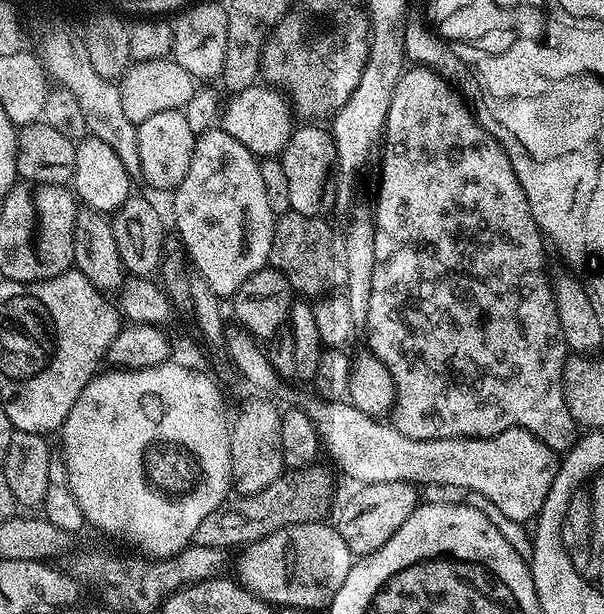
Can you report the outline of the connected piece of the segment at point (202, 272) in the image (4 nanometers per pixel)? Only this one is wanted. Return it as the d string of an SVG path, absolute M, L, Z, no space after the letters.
M213 128L206 131L205 134L197 137L194 144L194 156L190 156L190 172L186 172L186 176L182 180L182 184L176 187L172 198L172 214L176 217L176 230L181 245L184 246L184 253L187 260L194 267L195 273L199 277L206 280L206 284L210 284L212 289L221 300L231 299L233 294L238 292L238 288L242 288L242 284L246 284L246 280L250 280L250 276L254 276L254 272L265 269L269 265L268 257L270 256L270 248L274 240L275 224L277 215L270 212L270 203L266 200L266 187L262 184L262 172L260 171L260 162L257 155L251 154L246 148L242 148L242 144L238 144L238 140L234 140L234 136L230 136L222 128Z

